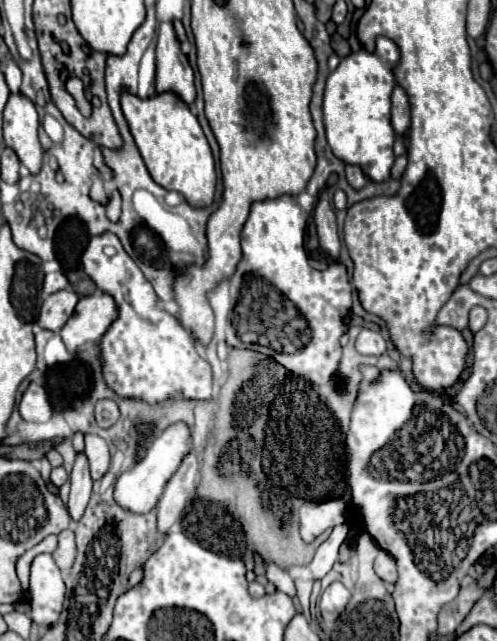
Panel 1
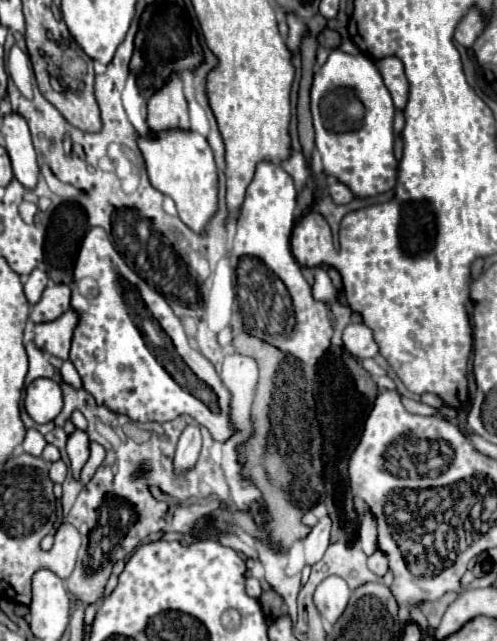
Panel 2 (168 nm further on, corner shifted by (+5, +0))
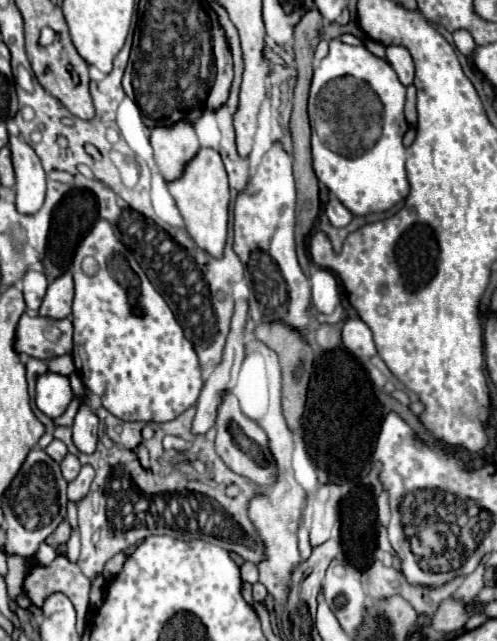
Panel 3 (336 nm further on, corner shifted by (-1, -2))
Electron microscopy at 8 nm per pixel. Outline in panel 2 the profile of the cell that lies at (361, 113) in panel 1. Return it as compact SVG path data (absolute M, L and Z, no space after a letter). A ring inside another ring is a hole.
M333 50L329 54L327 62L315 74L315 80L313 80L311 112L313 112L313 124L315 124L315 144L317 144L317 150L321 152L325 172L329 172L337 180L345 182L357 198L377 196L377 194L395 186L395 178L397 178L397 160L393 156L393 114L395 114L395 108L393 108L389 90L383 84L381 72L365 54L347 54L343 50ZM337 88L353 90L365 108L363 122L357 130L337 134L337 132L331 132L323 126L319 104L327 96L327 92L337 90Z

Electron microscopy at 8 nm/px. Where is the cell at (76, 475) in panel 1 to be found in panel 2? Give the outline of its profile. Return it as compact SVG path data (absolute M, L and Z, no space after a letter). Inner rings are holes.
M75 430L69 440L67 440L67 454L71 460L71 472L73 478L79 480L81 478L81 468L85 466L87 458L89 458L89 438L85 432Z

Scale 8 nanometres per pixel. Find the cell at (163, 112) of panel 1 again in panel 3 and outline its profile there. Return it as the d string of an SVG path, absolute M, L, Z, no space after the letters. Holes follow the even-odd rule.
M201 148L187 164L187 172L171 184L167 184L173 200L177 202L177 208L185 220L185 228L189 236L195 240L199 248L209 252L213 258L221 258L227 242L227 218L229 218L229 186L227 186L227 174L221 162L219 152Z

